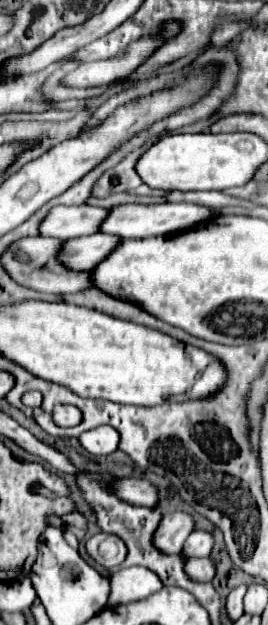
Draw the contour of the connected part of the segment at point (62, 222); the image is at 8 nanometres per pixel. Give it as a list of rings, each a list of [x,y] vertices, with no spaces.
[[[78,205],[78,207],[52,207],[48,217],[40,225],[40,233],[44,237],[56,237],[68,241],[72,237],[94,235],[100,233],[100,223],[108,217],[108,209],[92,207],[92,205]]]

